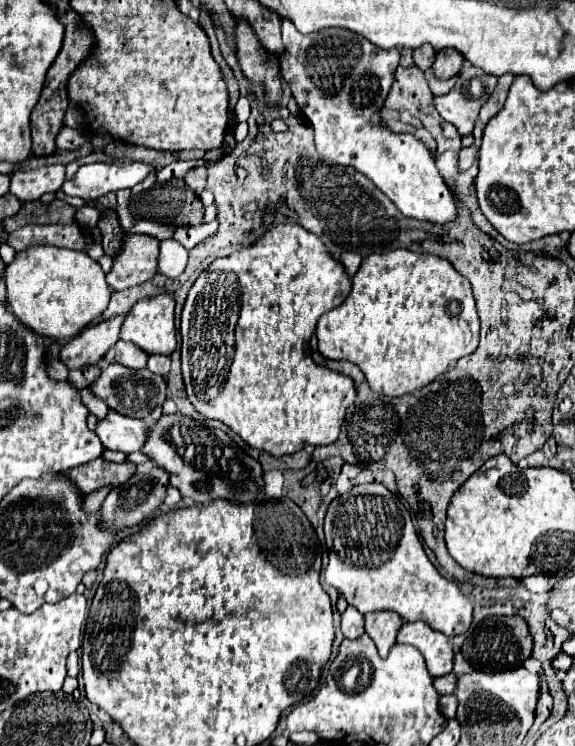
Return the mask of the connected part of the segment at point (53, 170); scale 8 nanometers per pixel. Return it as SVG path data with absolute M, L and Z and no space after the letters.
M46 166L38 170L24 170L12 174L10 192L22 202L40 200L46 192L58 192L66 180L64 166Z

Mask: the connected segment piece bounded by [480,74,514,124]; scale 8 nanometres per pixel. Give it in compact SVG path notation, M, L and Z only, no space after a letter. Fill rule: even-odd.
M504 74L504 76L498 78L498 86L496 86L496 90L492 92L492 96L488 98L488 102L486 102L486 104L482 106L482 110L480 110L480 122L482 122L482 124L486 124L490 118L494 118L494 116L502 110L512 80L514 80L512 74Z

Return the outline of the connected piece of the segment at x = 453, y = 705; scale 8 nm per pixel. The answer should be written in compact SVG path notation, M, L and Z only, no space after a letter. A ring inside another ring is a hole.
M454 694L442 696L442 698L440 698L440 708L444 710L446 718L454 718L454 716L456 716L456 708L458 708L458 698L456 698Z

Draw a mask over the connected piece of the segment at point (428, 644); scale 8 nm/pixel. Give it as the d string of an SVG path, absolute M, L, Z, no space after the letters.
M426 622L404 624L398 632L398 642L412 644L422 652L422 656L426 660L426 668L432 678L452 672L454 650L452 650L448 638L444 634L432 630Z

